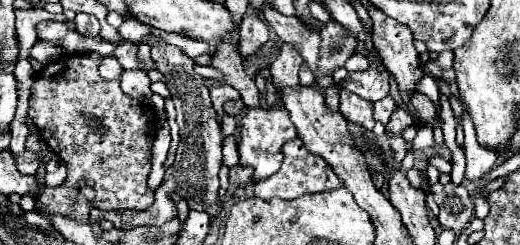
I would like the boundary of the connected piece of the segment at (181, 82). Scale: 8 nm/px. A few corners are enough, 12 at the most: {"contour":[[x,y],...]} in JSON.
{"contour":[[145,35],[179,125],[175,161],[147,211],[91,209],[89,223],[165,225],[172,193],[217,215],[221,123],[195,59]]}

